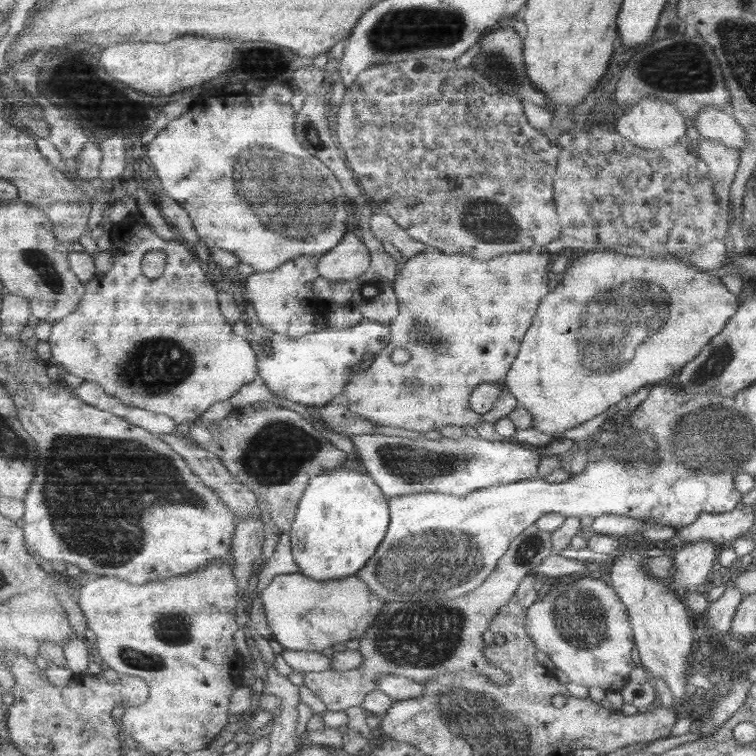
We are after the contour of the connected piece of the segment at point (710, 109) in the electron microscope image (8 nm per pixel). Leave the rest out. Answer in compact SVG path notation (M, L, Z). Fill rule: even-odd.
M714 105L702 107L697 112L693 124L698 129L700 137L721 142L729 149L736 149L738 152L746 146L745 130L728 110Z

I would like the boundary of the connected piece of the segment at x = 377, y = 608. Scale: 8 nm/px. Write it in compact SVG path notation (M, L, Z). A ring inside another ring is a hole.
M303 573L276 576L262 599L274 638L285 649L314 652L332 648L338 642L361 639L389 604L362 578L318 581Z

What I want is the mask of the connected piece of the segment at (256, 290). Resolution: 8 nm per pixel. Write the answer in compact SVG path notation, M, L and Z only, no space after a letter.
M306 255L287 262L276 270L251 274L246 291L260 312L266 328L276 330L278 334L289 335L290 338L302 338L316 330L314 322L318 323L321 316L330 315L334 309L328 307L314 292L312 280L320 276L319 257Z

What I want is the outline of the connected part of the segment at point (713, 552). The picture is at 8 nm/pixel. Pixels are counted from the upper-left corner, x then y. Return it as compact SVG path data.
M708 540L690 542L678 549L672 558L672 580L681 592L696 589L710 579L718 552L719 547Z

